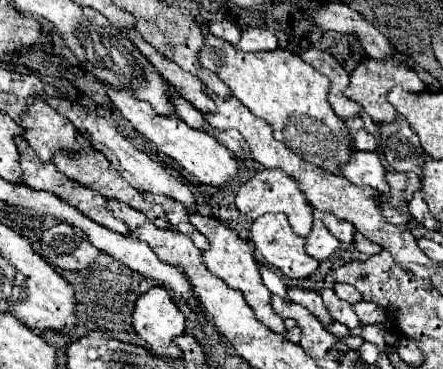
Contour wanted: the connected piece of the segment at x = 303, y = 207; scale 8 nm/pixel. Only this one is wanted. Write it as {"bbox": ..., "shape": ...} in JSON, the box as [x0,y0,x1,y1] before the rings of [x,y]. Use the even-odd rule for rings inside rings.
{"bbox":[235,169,313,237],"shape":[[[261,169],[243,185],[239,185],[235,193],[235,205],[249,219],[257,219],[265,213],[285,213],[293,231],[297,231],[297,235],[301,237],[309,235],[311,223],[313,223],[313,207],[305,199],[305,193],[297,187],[297,183],[287,173],[279,169]]]}

